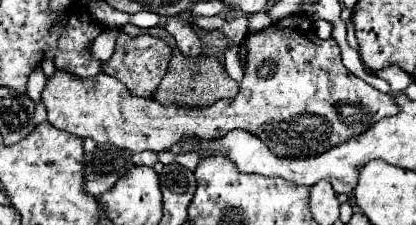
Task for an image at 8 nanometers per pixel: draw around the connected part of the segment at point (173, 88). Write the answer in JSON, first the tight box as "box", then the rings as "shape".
{"box":[120,25,239,107],"shape":[[[124,25],[120,30],[127,33],[129,37],[135,35],[151,35],[159,39],[163,39],[171,49],[173,49],[173,57],[167,69],[167,75],[163,77],[163,81],[159,83],[157,91],[153,93],[153,99],[159,101],[161,105],[185,105],[185,107],[205,107],[205,105],[213,105],[219,99],[231,99],[237,95],[239,85],[237,81],[233,81],[225,67],[215,59],[215,57],[207,57],[207,55],[199,55],[199,57],[185,57],[179,49],[177,49],[175,40],[163,27],[153,27],[149,29],[139,29],[135,25]]]}

